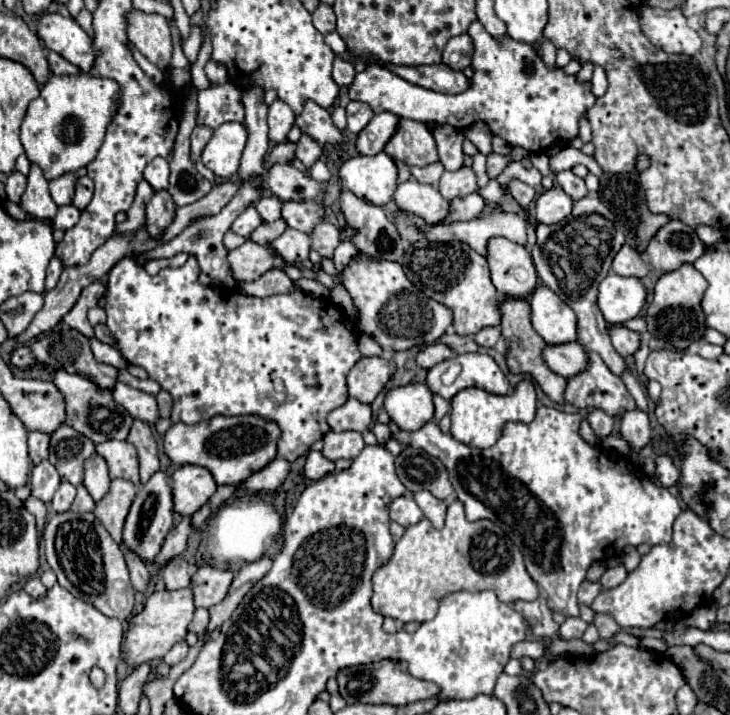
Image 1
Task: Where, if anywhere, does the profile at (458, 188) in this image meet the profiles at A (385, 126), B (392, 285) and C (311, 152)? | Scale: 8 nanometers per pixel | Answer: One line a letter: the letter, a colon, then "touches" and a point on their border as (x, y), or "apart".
A: apart
B: apart
C: apart

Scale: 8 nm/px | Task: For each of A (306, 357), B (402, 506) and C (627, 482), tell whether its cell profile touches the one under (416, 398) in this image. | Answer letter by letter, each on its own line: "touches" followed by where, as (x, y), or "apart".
A: apart
B: apart
C: touches (417, 428)

